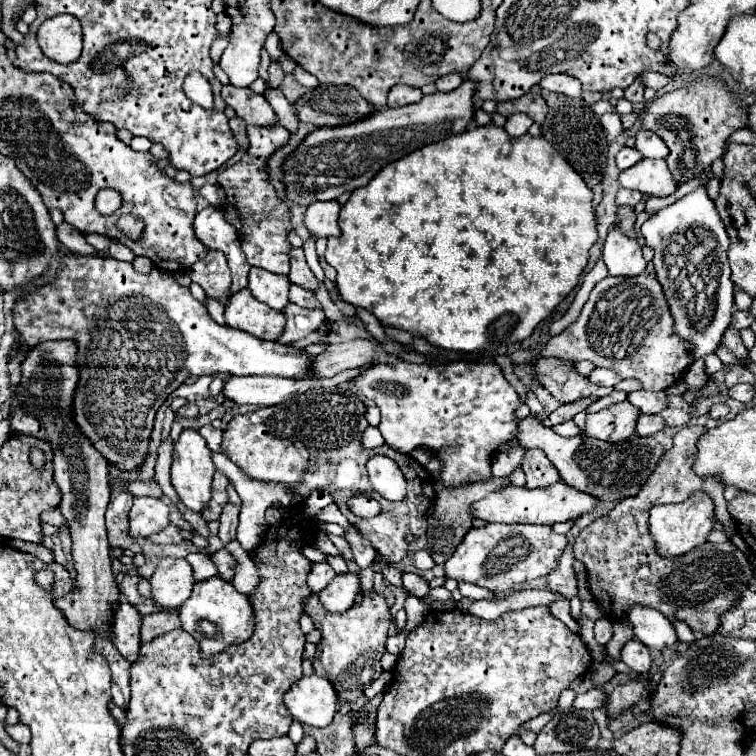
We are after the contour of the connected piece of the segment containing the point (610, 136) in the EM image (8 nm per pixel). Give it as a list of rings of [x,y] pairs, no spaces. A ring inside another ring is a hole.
[[[606,113],[606,115],[602,115],[600,123],[602,123],[602,129],[606,131],[606,139],[608,139],[609,144],[614,143],[618,139],[618,135],[624,131],[618,113]]]

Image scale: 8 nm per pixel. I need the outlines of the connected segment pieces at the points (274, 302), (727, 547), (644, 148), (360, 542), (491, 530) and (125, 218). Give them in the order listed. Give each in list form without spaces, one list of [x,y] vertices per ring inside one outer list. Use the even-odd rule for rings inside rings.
[[[260,267],[250,269],[248,287],[252,295],[272,309],[282,311],[282,307],[288,303],[288,285],[290,285],[288,277],[262,271]]]
[[[700,425],[682,427],[674,435],[672,449],[666,451],[666,455],[662,455],[662,459],[658,461],[658,467],[654,469],[654,475],[650,475],[650,479],[646,479],[646,483],[642,485],[642,491],[636,497],[622,499],[608,515],[596,519],[594,523],[590,523],[586,529],[582,529],[578,533],[578,537],[574,541],[574,557],[586,565],[588,589],[590,589],[594,601],[598,603],[598,607],[606,619],[622,621],[628,617],[628,613],[634,605],[642,605],[642,607],[646,605],[646,607],[658,609],[670,621],[684,621],[690,629],[704,633],[704,635],[712,635],[720,629],[720,617],[736,605],[742,591],[748,589],[748,585],[754,581],[754,569],[752,569],[750,561],[730,541],[720,543],[720,545],[704,543],[704,545],[696,547],[694,551],[680,555],[680,557],[660,557],[654,551],[654,541],[652,541],[650,531],[648,531],[648,511],[658,503],[682,503],[682,499],[690,497],[696,491],[704,491],[712,497],[715,505],[715,519],[723,525],[724,533],[730,537],[736,532],[728,512],[728,503],[724,499],[722,483],[716,477],[714,479],[712,477],[698,477],[692,471],[692,463],[696,457],[696,441],[704,433],[706,433],[706,427],[700,427]]]
[[[640,129],[636,133],[636,149],[644,159],[664,159],[668,155],[668,147],[664,145],[664,141],[646,129]]]
[[[356,527],[346,529],[346,535],[344,535],[344,537],[346,537],[346,541],[348,541],[350,547],[352,547],[354,561],[358,563],[358,567],[360,567],[360,569],[370,567],[370,565],[374,563],[374,555],[376,555],[376,551],[374,551],[374,547],[370,545],[370,541],[364,539]]]
[[[486,525],[470,529],[452,557],[444,563],[448,579],[474,583],[494,593],[512,591],[516,585],[544,577],[556,567],[566,537],[554,533],[548,525]]]
[[[122,215],[122,217],[118,219],[118,227],[120,227],[120,231],[124,231],[126,235],[130,235],[132,239],[138,239],[140,233],[142,233],[142,221],[140,221],[138,217],[134,217],[134,215]]]

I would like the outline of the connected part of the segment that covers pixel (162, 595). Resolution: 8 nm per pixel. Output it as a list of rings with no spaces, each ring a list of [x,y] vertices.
[[[164,557],[150,577],[152,601],[158,609],[178,609],[192,593],[194,577],[186,559]]]

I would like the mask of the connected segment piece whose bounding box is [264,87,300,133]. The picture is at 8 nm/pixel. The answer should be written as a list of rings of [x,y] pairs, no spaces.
[[[268,87],[268,89],[264,91],[264,97],[266,97],[266,101],[274,107],[276,115],[278,115],[278,121],[286,121],[290,133],[296,131],[296,127],[298,127],[300,121],[298,121],[298,117],[292,113],[292,107],[290,107],[288,99],[282,95],[282,91],[276,89],[276,87]]]

